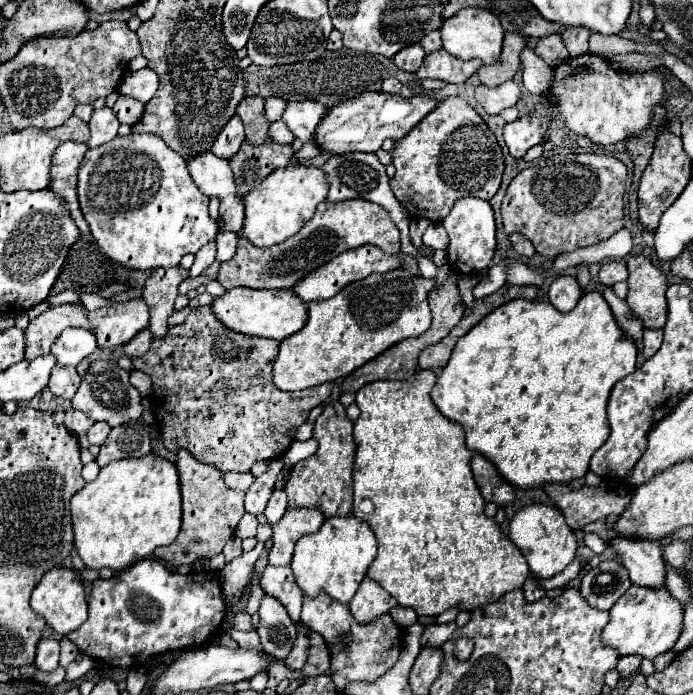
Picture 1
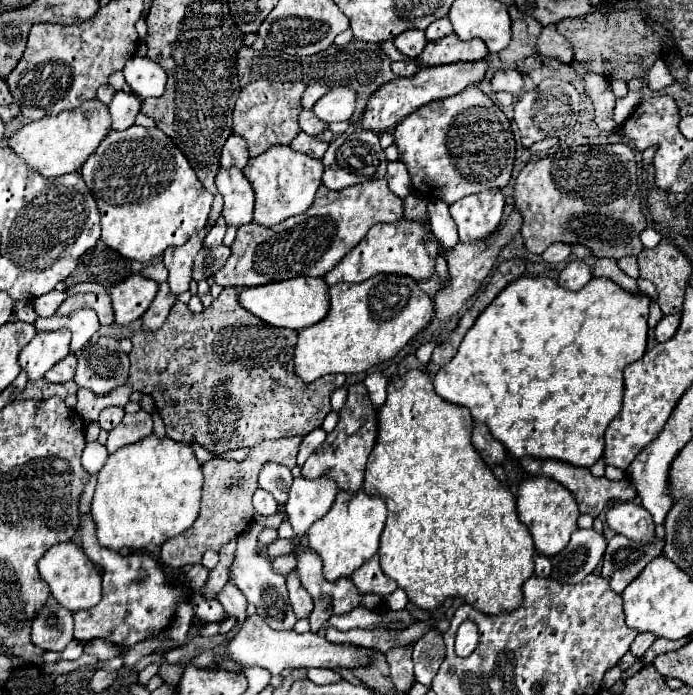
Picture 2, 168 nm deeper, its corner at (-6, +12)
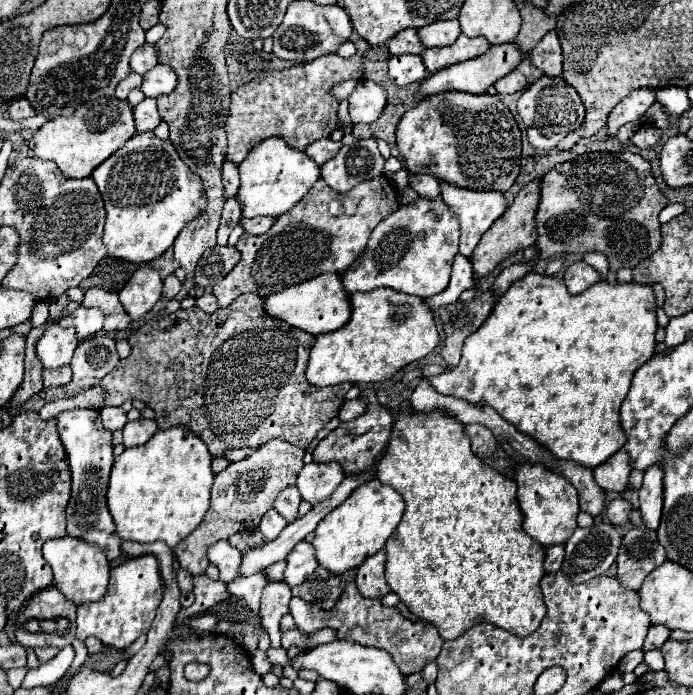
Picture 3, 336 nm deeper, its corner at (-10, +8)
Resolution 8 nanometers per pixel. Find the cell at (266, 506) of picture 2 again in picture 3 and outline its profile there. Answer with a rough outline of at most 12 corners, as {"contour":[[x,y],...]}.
{"contour":[[275,510],[259,524],[265,540],[275,540],[285,522]]}

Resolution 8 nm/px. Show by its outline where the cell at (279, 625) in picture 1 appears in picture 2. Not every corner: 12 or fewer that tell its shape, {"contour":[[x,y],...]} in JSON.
{"contour":[[251,524],[231,564],[231,582],[267,622],[295,622],[285,578],[257,554]]}

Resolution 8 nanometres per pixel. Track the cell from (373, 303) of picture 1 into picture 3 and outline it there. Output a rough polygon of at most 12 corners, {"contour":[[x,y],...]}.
{"contour":[[391,288],[351,294],[317,336],[313,386],[385,382],[439,344],[433,312]]}

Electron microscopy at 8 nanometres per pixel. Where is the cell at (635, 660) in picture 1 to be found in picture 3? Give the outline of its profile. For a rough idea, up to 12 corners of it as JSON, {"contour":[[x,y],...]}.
{"contour":[[651,626],[643,650],[655,650],[665,644],[671,630],[667,626]]}

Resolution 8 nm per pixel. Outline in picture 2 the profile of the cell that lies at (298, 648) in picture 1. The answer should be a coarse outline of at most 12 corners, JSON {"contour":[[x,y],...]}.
{"contour":[[315,600],[309,614],[311,632],[319,632],[331,616],[327,600]]}

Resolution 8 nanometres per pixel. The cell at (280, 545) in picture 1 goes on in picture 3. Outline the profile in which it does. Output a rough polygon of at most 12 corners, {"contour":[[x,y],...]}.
{"contour":[[339,462],[305,464],[297,478],[301,498],[331,496],[345,472]]}

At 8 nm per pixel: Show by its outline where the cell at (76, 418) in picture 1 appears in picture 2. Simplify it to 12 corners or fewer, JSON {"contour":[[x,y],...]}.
{"contour":[[223,292],[131,336],[129,384],[167,438],[219,456],[305,436],[345,382],[303,384],[295,330]]}

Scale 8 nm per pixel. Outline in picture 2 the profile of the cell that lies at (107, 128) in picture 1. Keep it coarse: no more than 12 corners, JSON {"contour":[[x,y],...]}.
{"contour":[[115,92],[109,102],[111,130],[135,122],[141,100]]}

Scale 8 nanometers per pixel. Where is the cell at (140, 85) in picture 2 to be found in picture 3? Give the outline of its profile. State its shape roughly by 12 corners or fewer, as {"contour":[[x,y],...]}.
{"contour":[[157,64],[143,74],[145,96],[169,94],[177,76],[167,64]]}

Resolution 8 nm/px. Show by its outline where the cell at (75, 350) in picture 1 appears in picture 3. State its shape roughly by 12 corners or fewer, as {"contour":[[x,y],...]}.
{"contour":[[79,306],[59,326],[77,328],[79,340],[101,332],[103,312]]}

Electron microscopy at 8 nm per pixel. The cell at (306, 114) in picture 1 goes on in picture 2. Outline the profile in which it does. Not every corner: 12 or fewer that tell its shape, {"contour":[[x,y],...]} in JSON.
{"contour":[[329,90],[311,112],[329,122],[349,120],[355,90]]}

